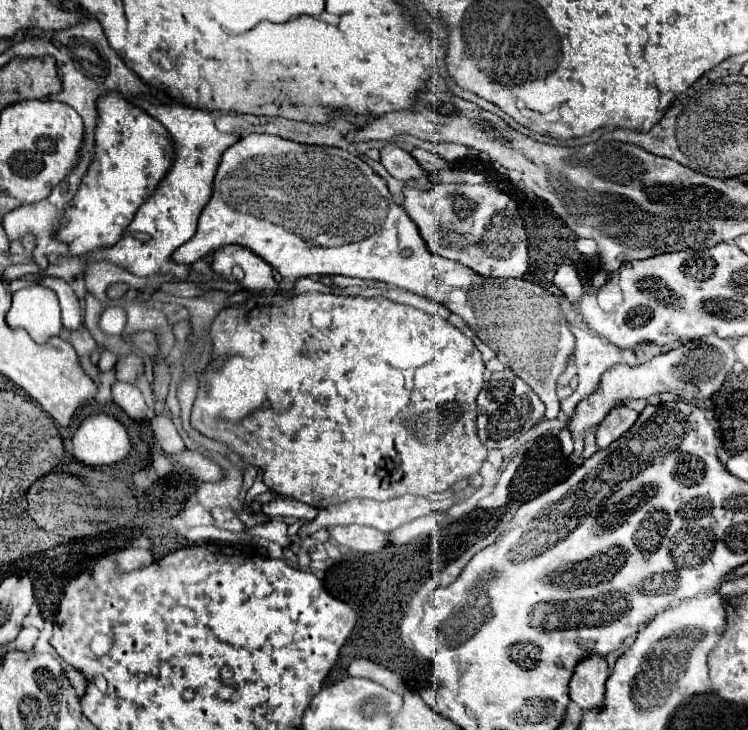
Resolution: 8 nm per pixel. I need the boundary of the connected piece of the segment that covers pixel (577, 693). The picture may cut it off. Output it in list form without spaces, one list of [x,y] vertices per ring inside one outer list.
[[[590,655],[590,659],[582,659],[570,681],[570,699],[582,709],[600,709],[604,703],[604,683],[608,679],[608,665],[604,657]]]

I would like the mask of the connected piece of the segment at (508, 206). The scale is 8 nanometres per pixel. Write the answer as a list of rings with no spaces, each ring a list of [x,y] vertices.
[[[438,183],[428,191],[404,187],[404,211],[416,223],[432,253],[462,263],[484,277],[522,277],[530,267],[528,237],[518,207],[514,199],[490,183]]]

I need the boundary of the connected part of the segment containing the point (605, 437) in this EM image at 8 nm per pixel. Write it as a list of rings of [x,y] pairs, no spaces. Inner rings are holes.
[[[618,405],[614,407],[606,419],[598,425],[596,429],[596,443],[600,449],[608,447],[612,441],[616,441],[622,433],[628,431],[628,427],[632,427],[638,419],[638,413],[626,405]]]

